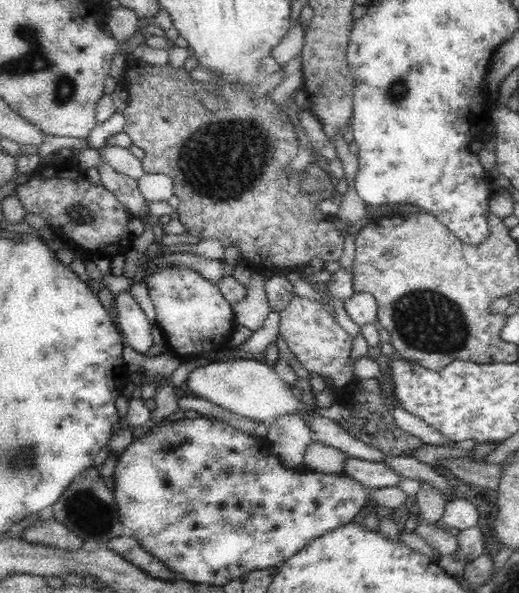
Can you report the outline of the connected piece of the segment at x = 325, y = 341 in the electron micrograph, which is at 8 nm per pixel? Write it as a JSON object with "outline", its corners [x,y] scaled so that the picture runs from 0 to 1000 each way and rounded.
{"outline":[[[568,497],[559,513],[539,524],[538,560],[549,570],[557,594],[593,624],[618,636],[640,637],[644,656],[659,658],[676,646],[678,610],[674,610],[674,565],[647,538],[636,533],[613,511]]]}

